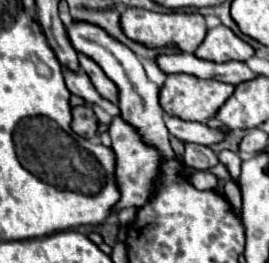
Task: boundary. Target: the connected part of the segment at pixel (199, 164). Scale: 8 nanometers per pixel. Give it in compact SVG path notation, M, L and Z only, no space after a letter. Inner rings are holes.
M187 143L185 146L185 162L196 170L208 170L210 168L210 162L206 162L207 157L214 157L214 160L217 160L217 155L210 147L194 143Z

